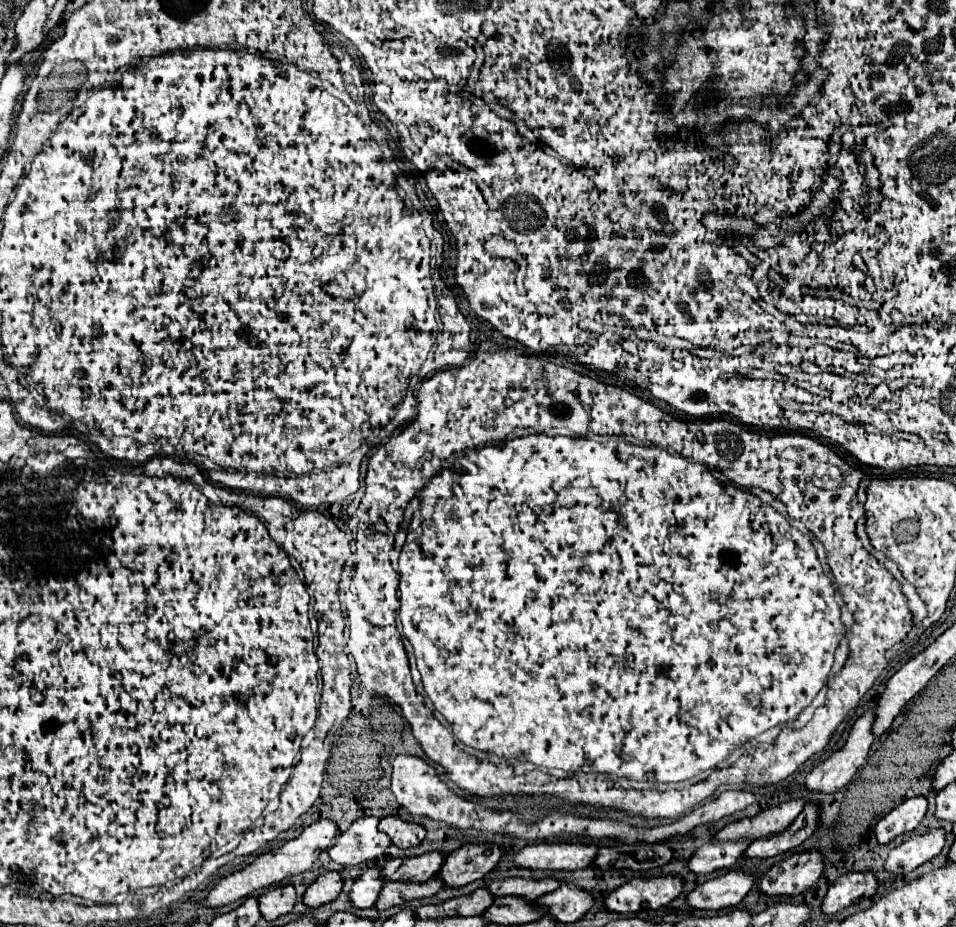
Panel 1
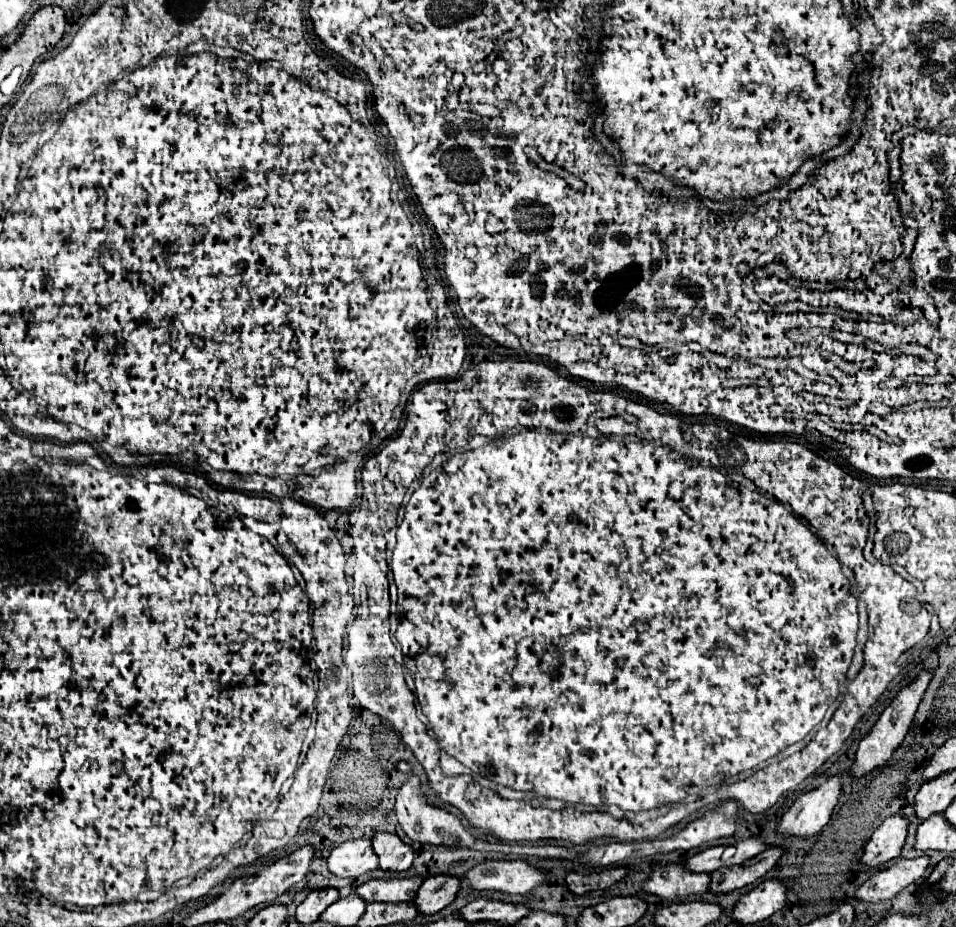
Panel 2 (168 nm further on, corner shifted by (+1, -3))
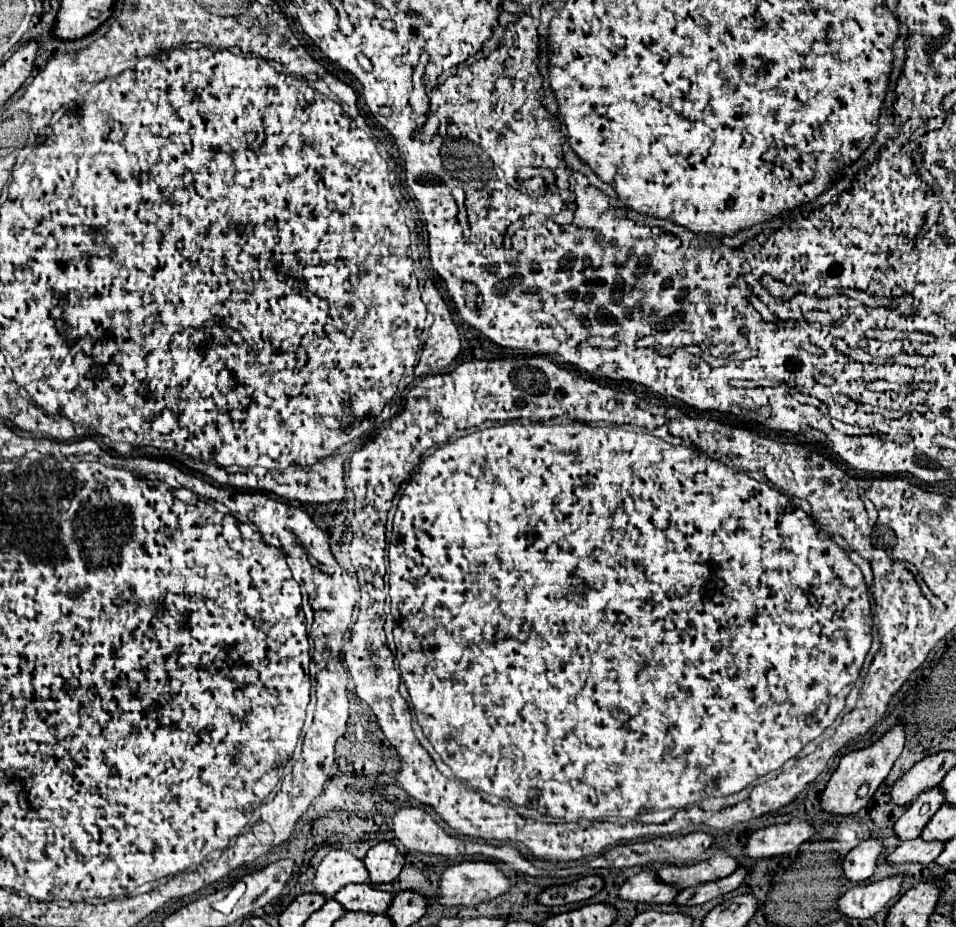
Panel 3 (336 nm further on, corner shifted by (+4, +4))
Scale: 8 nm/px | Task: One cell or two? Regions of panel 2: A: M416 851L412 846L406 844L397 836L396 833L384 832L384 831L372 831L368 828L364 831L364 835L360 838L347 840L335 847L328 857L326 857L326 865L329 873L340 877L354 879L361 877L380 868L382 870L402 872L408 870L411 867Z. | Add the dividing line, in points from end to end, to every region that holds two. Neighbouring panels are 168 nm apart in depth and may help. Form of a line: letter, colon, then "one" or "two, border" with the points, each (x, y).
A: two, border (373, 832), (371, 834), (371, 844), (378, 857), (378, 867)

